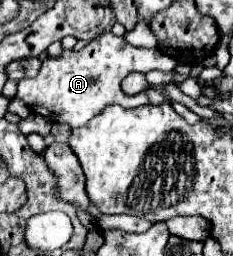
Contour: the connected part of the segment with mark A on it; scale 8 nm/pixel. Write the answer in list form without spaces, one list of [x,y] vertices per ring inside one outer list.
[[[105,32],[85,44],[79,52],[63,50],[59,60],[43,60],[43,66],[35,78],[21,78],[17,86],[17,96],[35,112],[53,122],[65,122],[71,128],[83,126],[89,118],[99,114],[109,104],[121,104],[123,108],[135,108],[147,104],[145,94],[127,96],[121,92],[121,80],[129,72],[148,73],[149,70],[171,72],[178,59],[160,50],[147,50],[129,46],[123,38]]]

